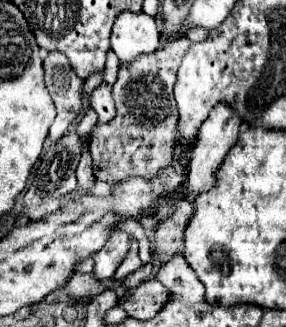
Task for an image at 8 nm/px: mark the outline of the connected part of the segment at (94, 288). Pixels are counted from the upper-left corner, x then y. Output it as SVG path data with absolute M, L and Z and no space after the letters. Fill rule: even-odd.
M76 272L76 276L72 276L70 284L66 284L64 288L60 288L62 292L74 296L74 298L94 298L100 292L108 290L110 286L104 286L96 276L92 274L80 274Z

